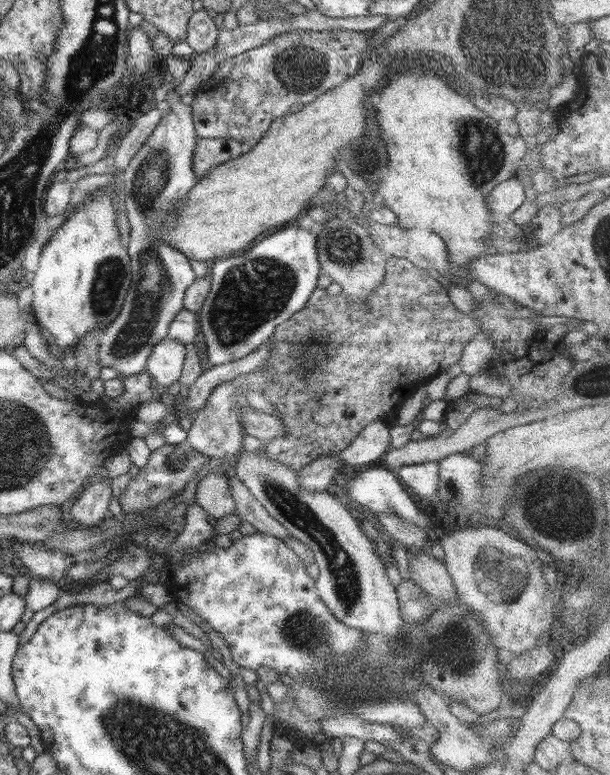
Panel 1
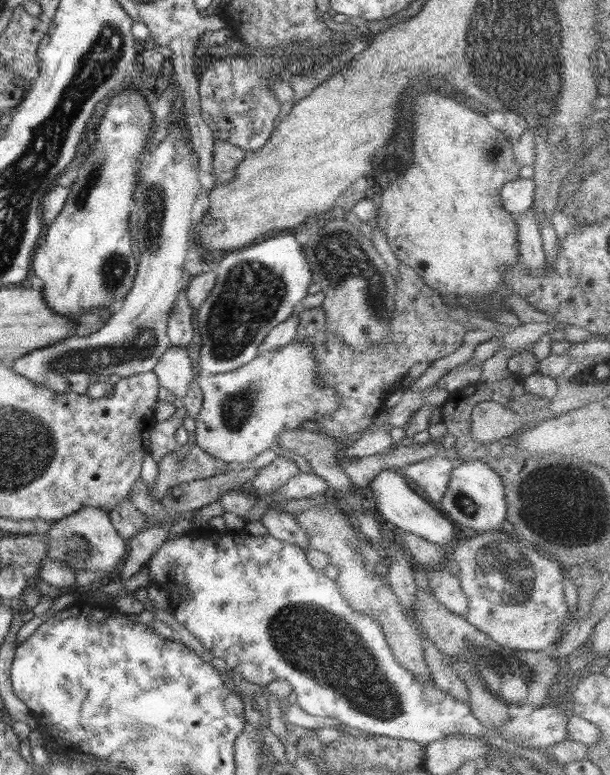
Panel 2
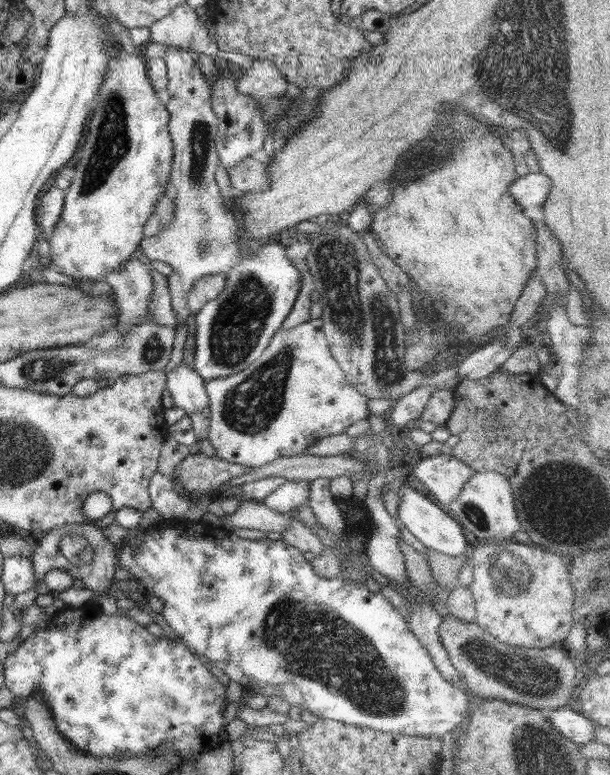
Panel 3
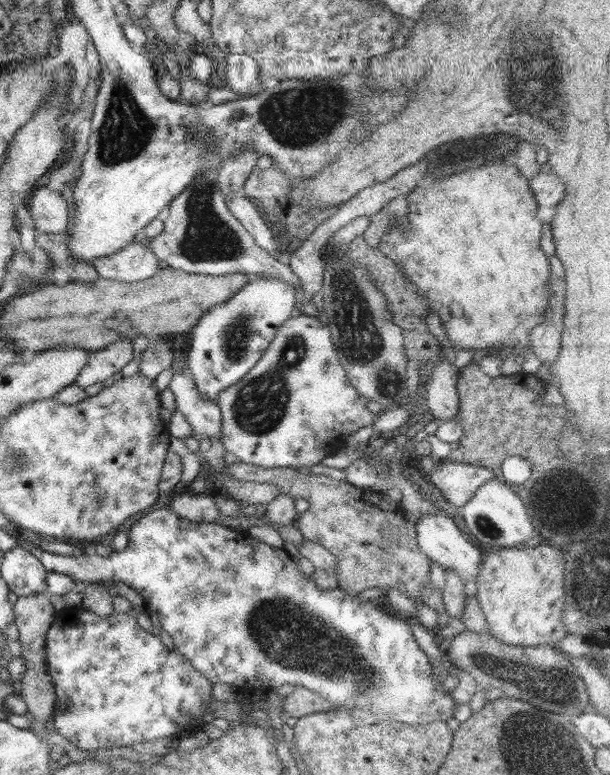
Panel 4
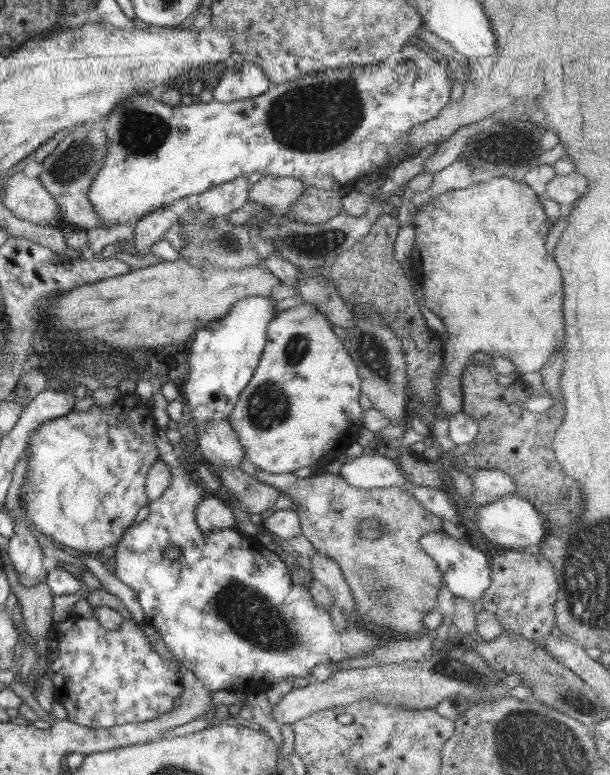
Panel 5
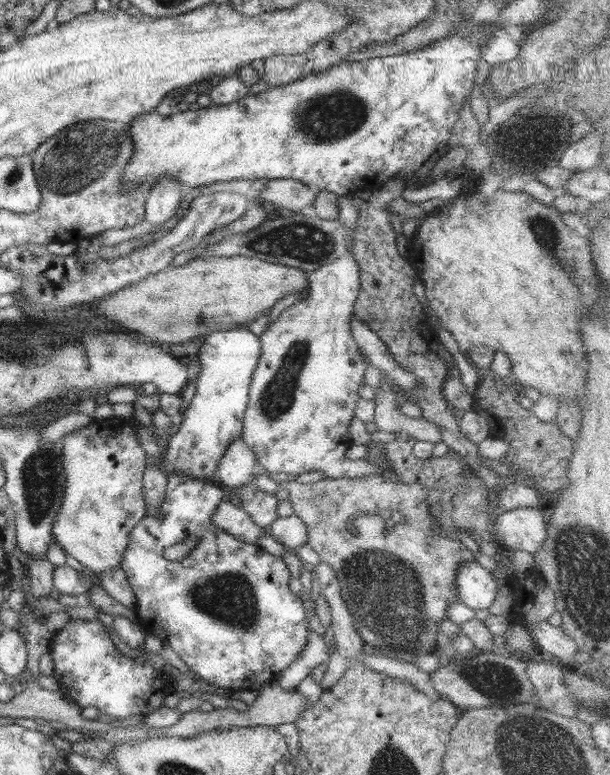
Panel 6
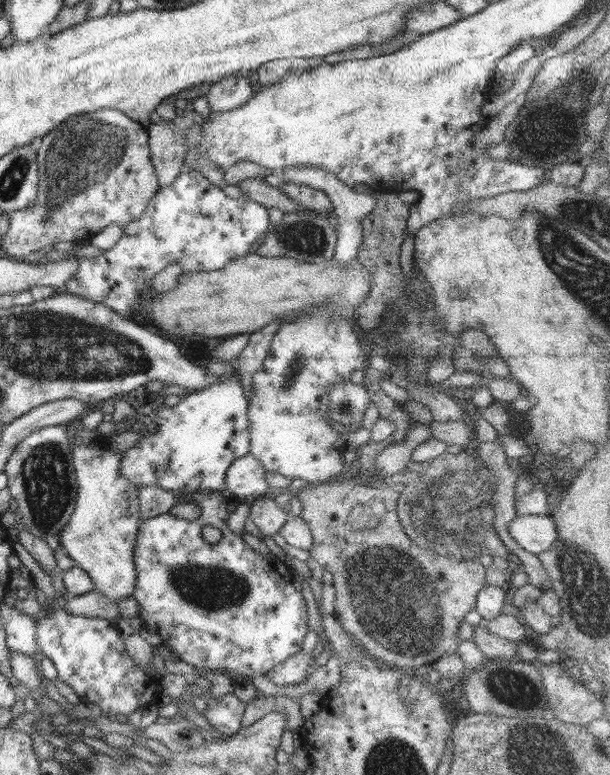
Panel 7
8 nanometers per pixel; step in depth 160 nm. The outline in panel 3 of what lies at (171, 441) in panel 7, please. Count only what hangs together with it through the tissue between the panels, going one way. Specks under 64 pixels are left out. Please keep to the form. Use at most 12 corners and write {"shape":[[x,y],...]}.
{"shape":[[280,243],[225,272],[196,316],[193,369],[248,368],[280,330],[301,276]]}

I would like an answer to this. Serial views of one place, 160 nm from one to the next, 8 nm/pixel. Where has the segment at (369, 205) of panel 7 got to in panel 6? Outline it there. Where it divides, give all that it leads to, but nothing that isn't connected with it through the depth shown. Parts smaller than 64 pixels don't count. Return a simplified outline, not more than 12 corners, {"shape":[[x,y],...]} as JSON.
{"shape":[[347,254],[259,336],[242,441],[267,473],[390,474],[344,456],[367,359]]}

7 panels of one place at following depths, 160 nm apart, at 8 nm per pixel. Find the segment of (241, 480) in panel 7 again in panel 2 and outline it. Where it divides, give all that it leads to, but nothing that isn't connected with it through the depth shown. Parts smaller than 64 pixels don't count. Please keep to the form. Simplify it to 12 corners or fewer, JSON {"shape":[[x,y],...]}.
{"shape":[[171,346],[153,368],[174,398],[186,396],[196,371],[185,348]]}

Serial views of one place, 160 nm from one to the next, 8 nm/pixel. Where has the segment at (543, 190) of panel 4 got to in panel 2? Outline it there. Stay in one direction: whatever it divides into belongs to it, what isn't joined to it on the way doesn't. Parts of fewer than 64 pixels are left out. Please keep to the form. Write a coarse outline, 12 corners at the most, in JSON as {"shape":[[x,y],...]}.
{"shape":[[518,178],[500,190],[504,209],[513,216],[528,213],[536,183]]}

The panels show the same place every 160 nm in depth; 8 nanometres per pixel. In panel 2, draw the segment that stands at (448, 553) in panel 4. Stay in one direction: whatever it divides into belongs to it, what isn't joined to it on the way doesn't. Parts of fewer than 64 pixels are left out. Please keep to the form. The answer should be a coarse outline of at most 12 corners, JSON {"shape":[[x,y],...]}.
{"shape":[[382,470],[369,487],[378,517],[447,550],[457,542],[438,507],[400,471]]}

